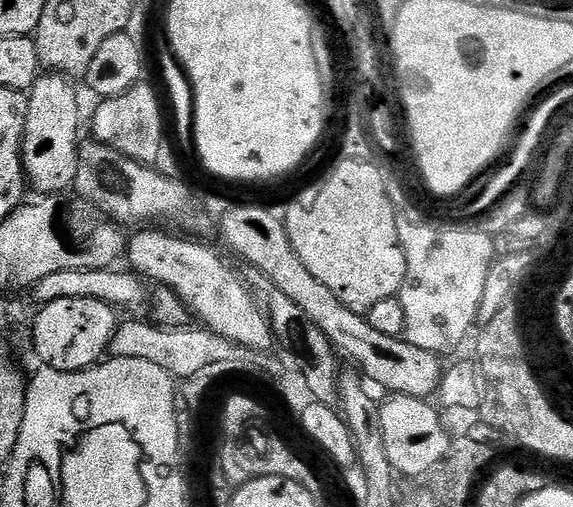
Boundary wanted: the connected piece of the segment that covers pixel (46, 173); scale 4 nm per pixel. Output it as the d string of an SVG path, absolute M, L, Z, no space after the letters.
M44 73L27 92L28 112L24 130L24 173L27 182L41 196L69 190L80 170L80 99L71 78L59 73Z

